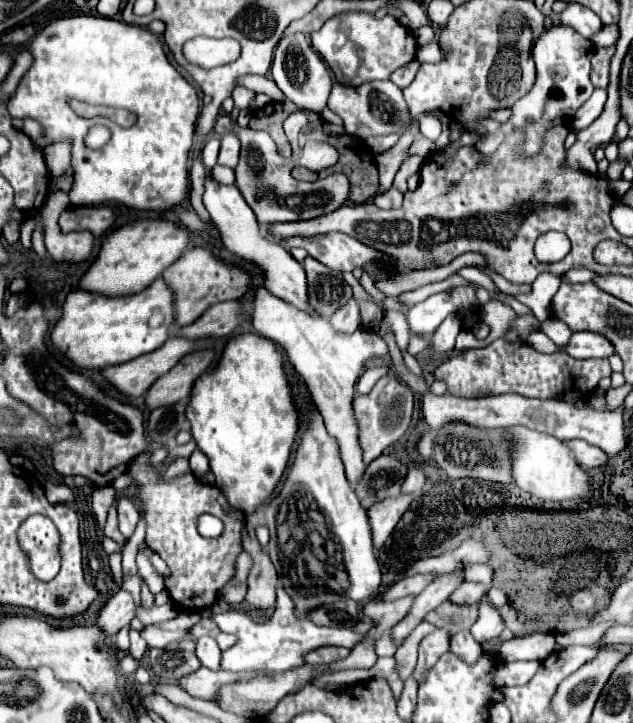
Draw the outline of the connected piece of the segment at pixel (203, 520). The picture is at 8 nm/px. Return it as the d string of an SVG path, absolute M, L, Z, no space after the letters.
M204 513L199 517L199 527L197 529L203 537L217 537L223 531L223 523L221 523L219 517Z

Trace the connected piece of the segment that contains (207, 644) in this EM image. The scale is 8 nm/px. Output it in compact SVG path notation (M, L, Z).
M201 637L197 641L197 657L199 657L201 665L207 669L213 669L213 671L221 669L221 649L215 643L215 639Z

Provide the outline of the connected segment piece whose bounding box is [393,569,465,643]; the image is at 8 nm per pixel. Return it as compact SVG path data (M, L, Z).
M459 569L455 573L449 573L449 575L441 575L437 577L433 583L427 585L427 589L423 589L417 597L415 597L415 603L409 611L409 615L399 621L395 627L393 627L393 639L397 643L401 643L419 623L421 619L433 611L435 607L439 607L443 601L449 599L449 595L461 585L465 583L465 569Z

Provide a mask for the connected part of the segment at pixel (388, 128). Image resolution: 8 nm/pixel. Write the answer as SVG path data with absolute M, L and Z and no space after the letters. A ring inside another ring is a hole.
M333 81L333 89L331 89L327 105L331 111L335 111L343 119L345 131L359 139L369 139L375 135L389 135L389 133L403 135L405 129L413 123L401 89L391 81L371 81L357 89L345 87L339 81Z

